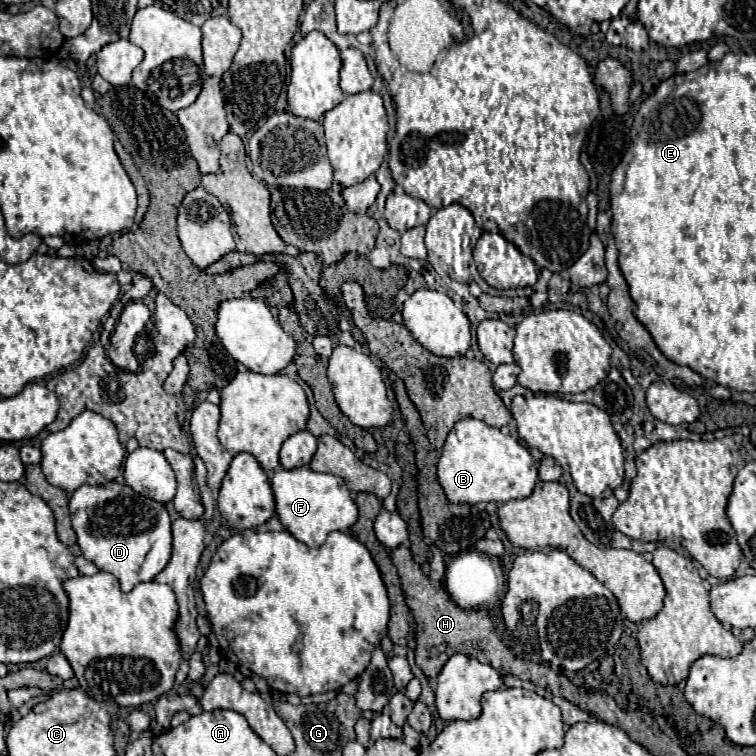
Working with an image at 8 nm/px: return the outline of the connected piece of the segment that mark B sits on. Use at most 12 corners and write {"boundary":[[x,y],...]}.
{"boundary":[[479,419],[447,435],[437,477],[451,503],[525,499],[537,465]]}

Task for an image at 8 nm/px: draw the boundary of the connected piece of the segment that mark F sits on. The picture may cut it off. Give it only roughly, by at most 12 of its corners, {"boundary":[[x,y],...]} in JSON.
{"boundary":[[309,467],[271,479],[279,521],[309,547],[357,521],[343,479]]}

